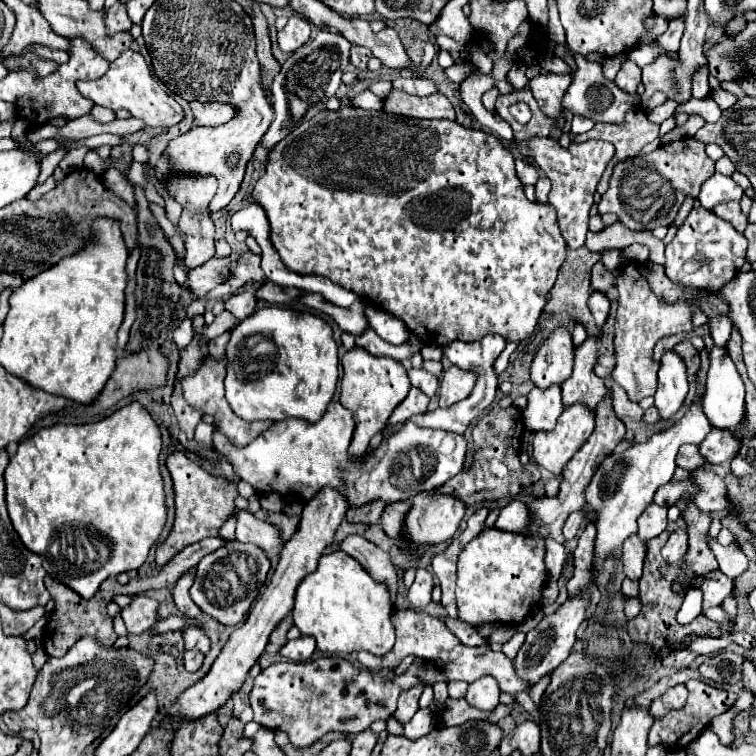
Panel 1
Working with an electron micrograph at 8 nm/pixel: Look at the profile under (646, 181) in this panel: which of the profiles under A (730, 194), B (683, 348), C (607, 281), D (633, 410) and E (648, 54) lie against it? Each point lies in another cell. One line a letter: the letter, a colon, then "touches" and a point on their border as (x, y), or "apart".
A: touches (703, 183)
B: apart
C: apart
D: apart
E: apart

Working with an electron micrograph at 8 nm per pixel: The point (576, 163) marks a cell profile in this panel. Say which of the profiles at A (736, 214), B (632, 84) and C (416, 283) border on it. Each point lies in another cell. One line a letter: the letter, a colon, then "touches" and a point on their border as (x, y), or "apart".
A: apart
B: apart
C: touches (558, 224)

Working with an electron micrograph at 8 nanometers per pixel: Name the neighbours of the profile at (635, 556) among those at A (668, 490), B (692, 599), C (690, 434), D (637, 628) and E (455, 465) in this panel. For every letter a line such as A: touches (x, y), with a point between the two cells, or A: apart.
A: apart
B: apart
C: touches (625, 540)
D: touches (643, 561)
E: apart

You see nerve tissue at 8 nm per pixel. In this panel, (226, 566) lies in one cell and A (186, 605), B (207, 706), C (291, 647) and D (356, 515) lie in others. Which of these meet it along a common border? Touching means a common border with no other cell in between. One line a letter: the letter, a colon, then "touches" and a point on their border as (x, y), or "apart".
A: touches (191, 597)
B: touches (253, 603)
C: apart
D: apart

